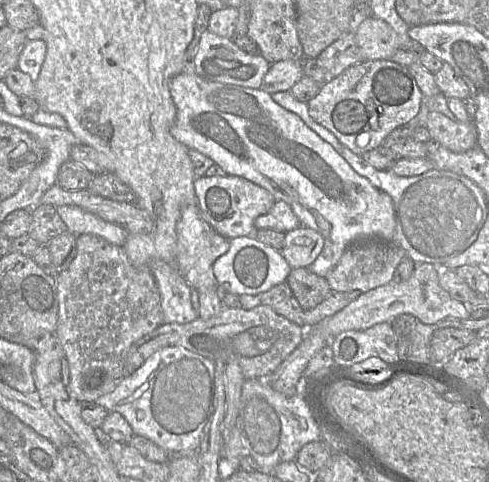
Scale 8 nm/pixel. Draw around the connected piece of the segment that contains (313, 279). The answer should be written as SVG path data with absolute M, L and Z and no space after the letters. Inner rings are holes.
M305 267L291 269L285 282L304 310L316 307L333 292L324 277Z

